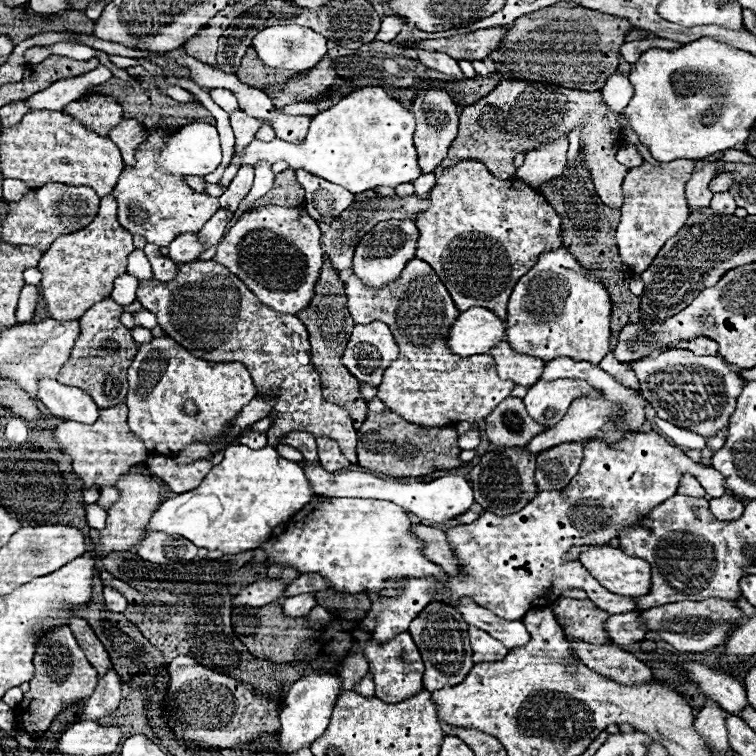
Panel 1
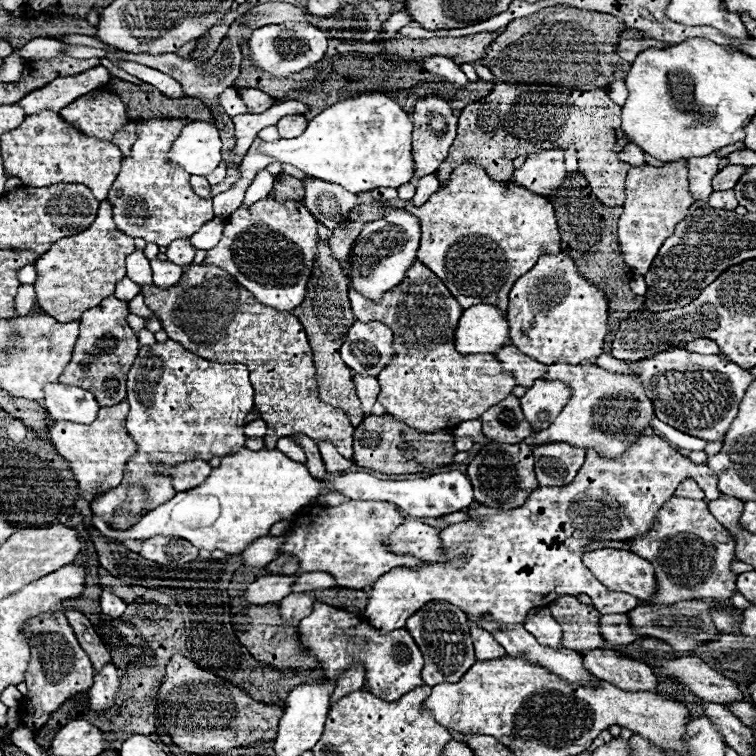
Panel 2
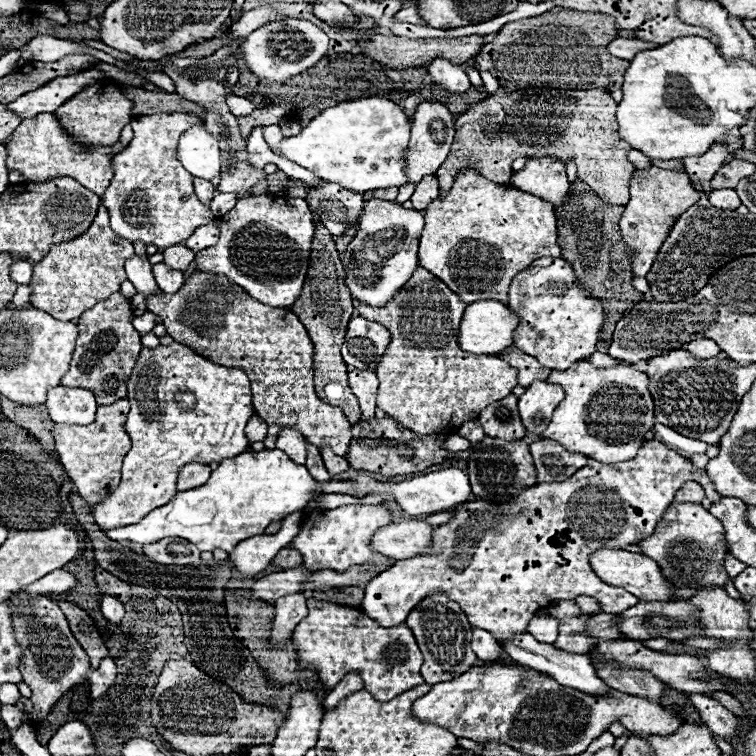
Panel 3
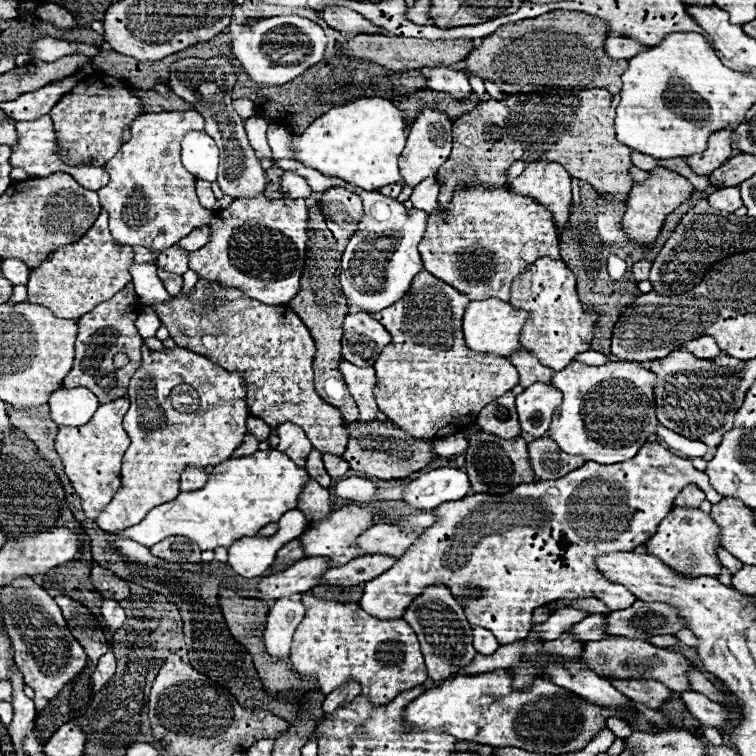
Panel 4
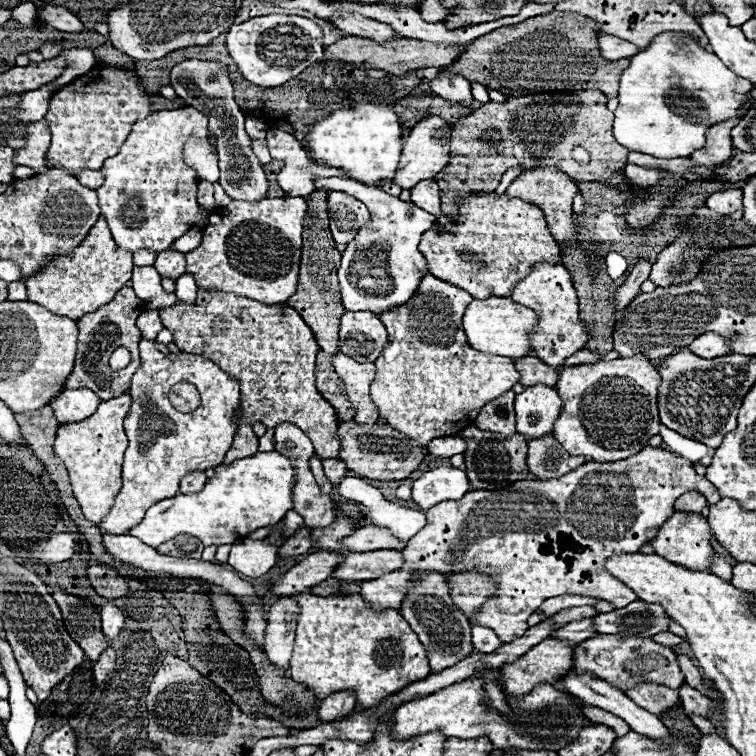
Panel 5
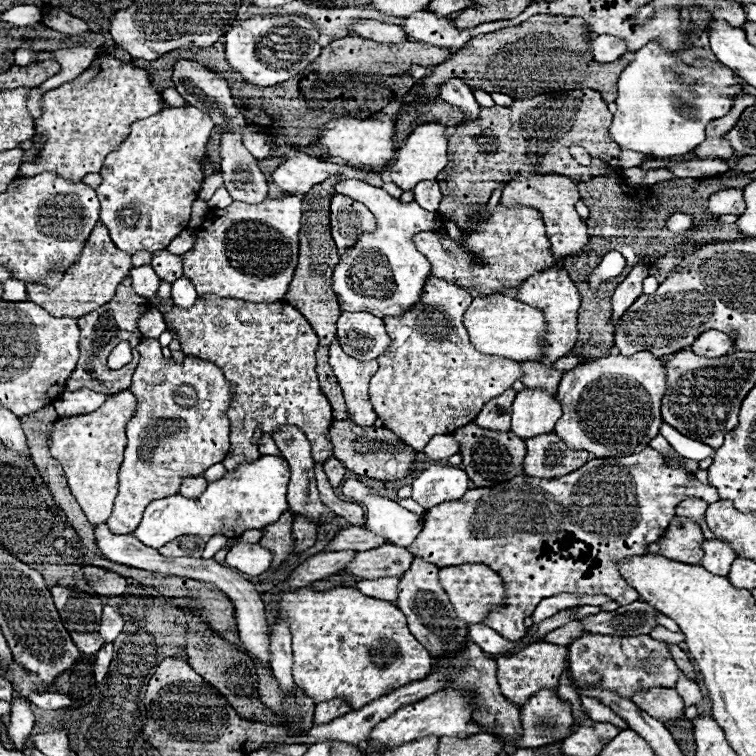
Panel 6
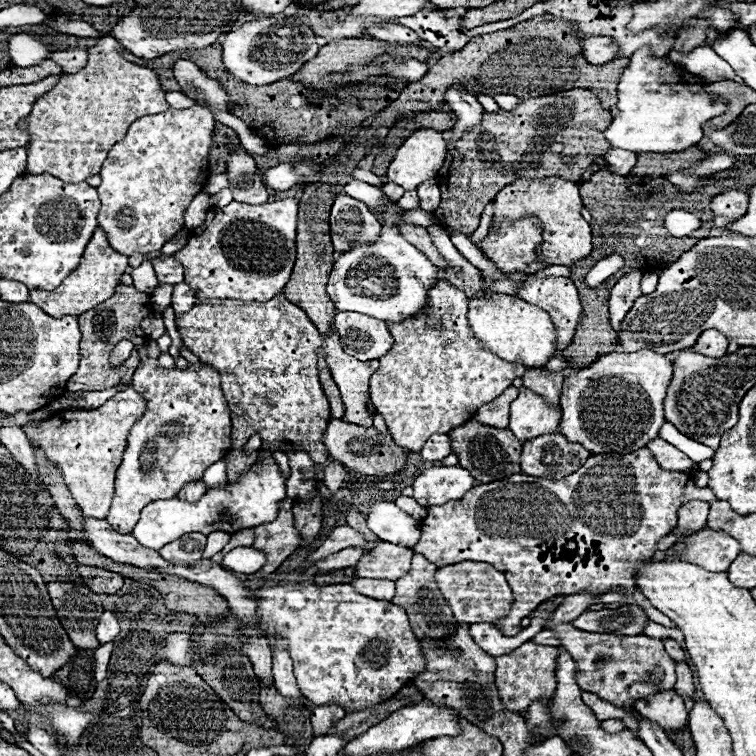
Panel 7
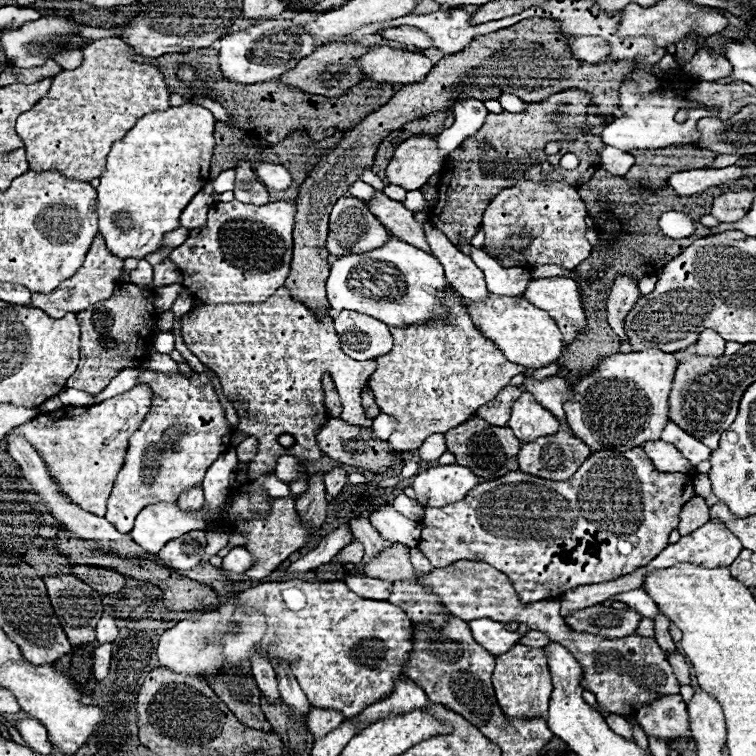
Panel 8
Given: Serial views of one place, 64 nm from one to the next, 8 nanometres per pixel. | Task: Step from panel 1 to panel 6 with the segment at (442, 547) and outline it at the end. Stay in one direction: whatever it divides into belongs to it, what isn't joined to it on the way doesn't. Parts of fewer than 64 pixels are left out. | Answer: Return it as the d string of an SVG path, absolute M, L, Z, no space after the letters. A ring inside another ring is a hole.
M348 526L342 528L332 540L330 544L324 548L324 552L340 552L340 550L372 550L372 546L382 546L384 540L382 536L366 530L366 528L356 528L356 526Z

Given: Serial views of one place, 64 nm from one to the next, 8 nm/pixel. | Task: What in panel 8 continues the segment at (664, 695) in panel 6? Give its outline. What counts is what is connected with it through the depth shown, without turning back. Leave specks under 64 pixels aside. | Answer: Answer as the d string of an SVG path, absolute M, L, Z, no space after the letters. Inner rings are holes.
M680 694L658 698L656 702L642 706L636 712L636 722L648 736L654 736L664 742L678 738L692 740L690 718Z

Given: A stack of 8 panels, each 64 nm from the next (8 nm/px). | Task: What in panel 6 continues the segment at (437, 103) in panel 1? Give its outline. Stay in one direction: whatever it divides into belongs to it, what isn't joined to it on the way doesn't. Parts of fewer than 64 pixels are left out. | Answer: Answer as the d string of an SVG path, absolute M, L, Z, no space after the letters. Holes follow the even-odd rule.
M422 124L418 126L404 142L404 146L396 154L396 162L390 168L390 178L396 182L402 190L412 190L422 180L436 180L438 172L448 164L446 158L446 146L448 140L444 138L446 128L442 124Z

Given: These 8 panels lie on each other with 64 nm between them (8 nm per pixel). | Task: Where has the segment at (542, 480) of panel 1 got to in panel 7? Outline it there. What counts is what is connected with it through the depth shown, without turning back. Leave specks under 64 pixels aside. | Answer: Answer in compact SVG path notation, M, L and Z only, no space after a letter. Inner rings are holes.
M544 434L544 438L532 438L522 448L522 472L538 478L562 480L576 472L592 454L576 442L568 442L564 434Z

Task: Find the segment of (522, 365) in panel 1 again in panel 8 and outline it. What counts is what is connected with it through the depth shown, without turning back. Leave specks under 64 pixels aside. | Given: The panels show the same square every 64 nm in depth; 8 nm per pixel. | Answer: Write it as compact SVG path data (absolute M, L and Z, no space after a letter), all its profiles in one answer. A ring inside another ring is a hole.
M526 376L524 388L546 410L550 410L560 420L562 426L568 426L566 424L566 414L564 414L564 404L572 400L572 390L570 390L570 384L566 384L564 378L550 376L550 378L544 378L544 380L534 380L534 378Z

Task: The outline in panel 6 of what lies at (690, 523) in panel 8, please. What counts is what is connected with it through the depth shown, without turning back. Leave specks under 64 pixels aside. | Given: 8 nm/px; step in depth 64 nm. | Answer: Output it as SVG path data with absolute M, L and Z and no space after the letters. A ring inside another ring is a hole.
M686 498L678 504L676 508L676 516L678 518L688 518L688 520L694 520L694 522L702 522L704 520L704 514L706 514L706 508L708 508L708 502L700 500L700 498Z

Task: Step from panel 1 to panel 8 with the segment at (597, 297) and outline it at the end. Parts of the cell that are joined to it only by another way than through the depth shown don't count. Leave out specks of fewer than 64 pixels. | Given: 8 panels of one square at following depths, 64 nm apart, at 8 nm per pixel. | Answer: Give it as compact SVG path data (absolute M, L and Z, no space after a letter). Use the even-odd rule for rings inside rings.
M554 276L532 280L524 298L540 310L546 310L556 320L566 344L570 344L576 334L586 328L586 316L578 294L578 284L572 278Z

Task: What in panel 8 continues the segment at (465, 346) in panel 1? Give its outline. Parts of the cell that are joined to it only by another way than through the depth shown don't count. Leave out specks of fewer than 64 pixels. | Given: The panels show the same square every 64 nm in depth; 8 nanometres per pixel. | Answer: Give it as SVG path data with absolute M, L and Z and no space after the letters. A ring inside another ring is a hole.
M490 294L484 302L470 302L468 314L482 332L482 336L492 340L502 350L502 354L514 364L526 368L542 368L556 362L566 348L556 322L544 310L536 308L520 296Z

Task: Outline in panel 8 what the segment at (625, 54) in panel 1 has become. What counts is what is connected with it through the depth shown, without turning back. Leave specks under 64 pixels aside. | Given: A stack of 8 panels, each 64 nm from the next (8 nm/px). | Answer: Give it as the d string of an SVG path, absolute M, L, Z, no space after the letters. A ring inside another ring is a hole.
M568 38L568 48L572 50L572 56L582 62L600 64L608 58L608 44L602 38Z

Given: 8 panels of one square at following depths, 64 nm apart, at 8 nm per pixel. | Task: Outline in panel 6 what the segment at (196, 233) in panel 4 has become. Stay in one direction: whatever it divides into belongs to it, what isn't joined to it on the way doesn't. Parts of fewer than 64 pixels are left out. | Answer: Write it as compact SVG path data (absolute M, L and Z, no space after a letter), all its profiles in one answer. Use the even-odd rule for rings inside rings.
M184 230L184 232L180 232L180 234L178 234L170 244L168 244L166 250L170 250L172 254L184 254L184 252L188 252L188 250L192 248L194 240L196 240L194 230L192 230L192 234L190 234L188 230Z

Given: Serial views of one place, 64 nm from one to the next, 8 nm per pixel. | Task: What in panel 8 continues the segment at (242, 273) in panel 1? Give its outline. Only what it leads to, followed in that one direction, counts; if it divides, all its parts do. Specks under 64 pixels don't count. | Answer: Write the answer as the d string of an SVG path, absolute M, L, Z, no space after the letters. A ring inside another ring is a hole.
M238 200L218 202L208 210L208 222L204 228L190 230L186 242L174 248L168 258L180 268L182 284L192 290L196 300L208 300L206 304L256 304L272 296L286 280L292 260L292 226L294 226L294 202L268 202L264 206L242 204Z

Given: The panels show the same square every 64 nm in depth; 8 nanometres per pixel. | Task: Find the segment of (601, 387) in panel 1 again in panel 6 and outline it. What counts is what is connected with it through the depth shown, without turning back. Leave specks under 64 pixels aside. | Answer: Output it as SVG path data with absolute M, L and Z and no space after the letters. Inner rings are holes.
M648 350L632 356L604 356L572 370L566 370L558 400L562 404L562 418L556 422L556 434L568 448L588 450L596 458L614 458L640 452L658 436L662 426L660 400L666 394L666 366L664 360Z

